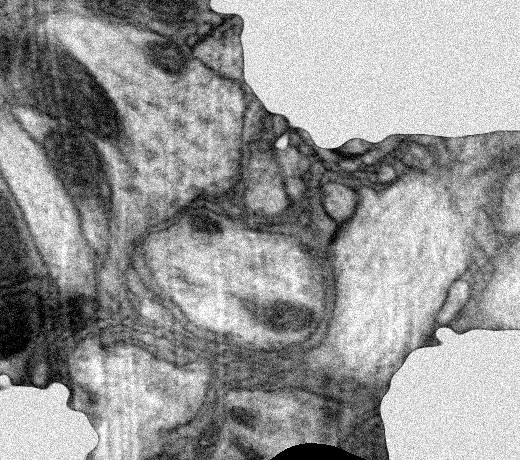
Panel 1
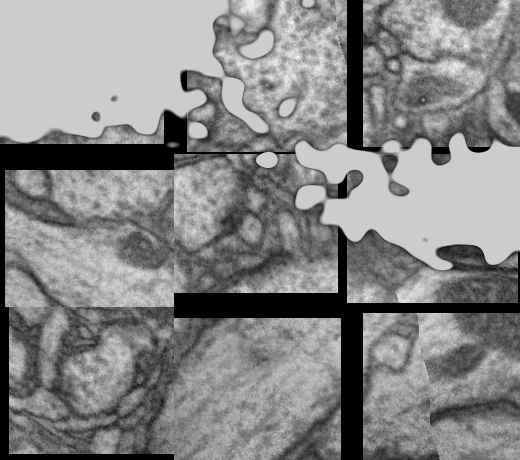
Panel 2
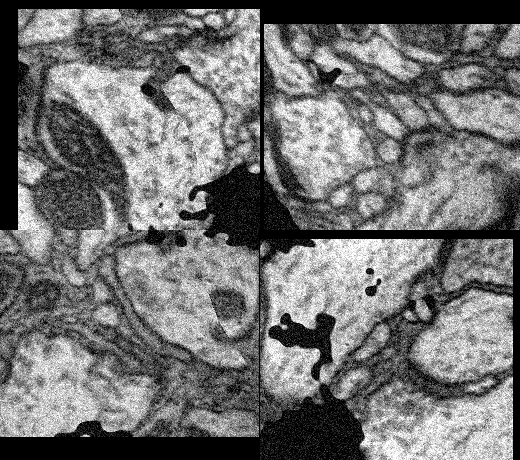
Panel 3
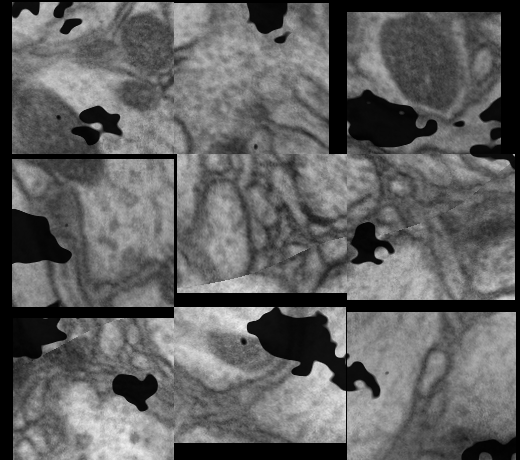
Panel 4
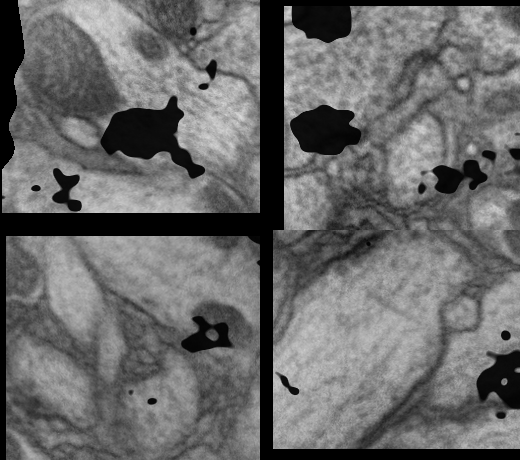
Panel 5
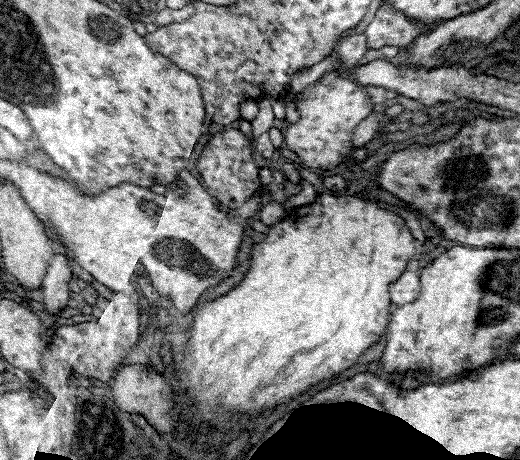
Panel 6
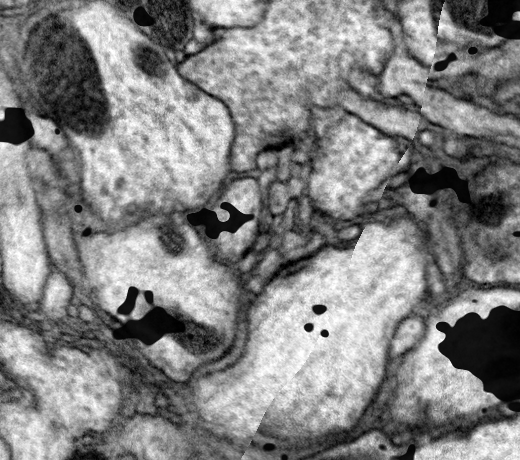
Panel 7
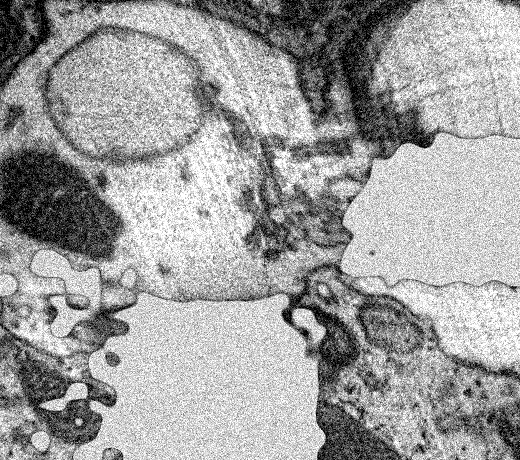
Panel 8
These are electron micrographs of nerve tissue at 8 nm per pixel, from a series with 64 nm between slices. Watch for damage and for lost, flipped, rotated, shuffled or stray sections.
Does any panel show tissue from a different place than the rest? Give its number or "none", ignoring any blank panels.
8

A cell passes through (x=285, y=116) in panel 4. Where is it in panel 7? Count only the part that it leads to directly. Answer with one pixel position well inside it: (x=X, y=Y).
(x=464, y=118)

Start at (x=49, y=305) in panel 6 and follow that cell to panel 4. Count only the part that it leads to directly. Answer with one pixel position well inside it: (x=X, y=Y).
(x=110, y=337)

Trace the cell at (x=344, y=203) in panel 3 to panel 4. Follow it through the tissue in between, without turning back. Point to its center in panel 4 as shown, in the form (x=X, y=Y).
(x=367, y=207)

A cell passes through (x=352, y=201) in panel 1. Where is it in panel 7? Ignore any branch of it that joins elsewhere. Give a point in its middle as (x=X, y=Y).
(x=294, y=246)

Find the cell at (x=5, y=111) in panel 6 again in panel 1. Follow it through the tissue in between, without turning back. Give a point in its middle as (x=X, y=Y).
(x=39, y=125)

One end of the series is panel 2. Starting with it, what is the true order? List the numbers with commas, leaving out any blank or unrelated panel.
2, 5, 6, 7, 4, 1, 3

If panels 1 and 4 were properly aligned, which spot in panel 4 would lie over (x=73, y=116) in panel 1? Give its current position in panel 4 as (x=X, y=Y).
(x=63, y=165)

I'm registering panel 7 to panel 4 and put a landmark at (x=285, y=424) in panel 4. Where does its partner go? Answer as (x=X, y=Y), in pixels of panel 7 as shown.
(x=244, y=418)

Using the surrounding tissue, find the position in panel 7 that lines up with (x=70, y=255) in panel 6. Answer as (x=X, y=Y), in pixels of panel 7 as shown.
(x=70, y=281)

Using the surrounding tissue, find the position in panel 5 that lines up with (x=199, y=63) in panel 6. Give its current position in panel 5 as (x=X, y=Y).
(x=245, y=65)

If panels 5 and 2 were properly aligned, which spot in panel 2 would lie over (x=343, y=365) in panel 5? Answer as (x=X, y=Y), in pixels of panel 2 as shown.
(x=254, y=393)

